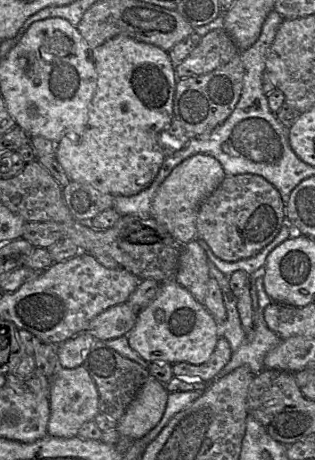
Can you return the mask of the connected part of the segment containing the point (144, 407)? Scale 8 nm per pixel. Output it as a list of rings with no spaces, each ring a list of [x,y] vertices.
[[[149,375],[119,421],[119,434],[134,440],[144,437],[161,420],[168,394],[165,384]]]

